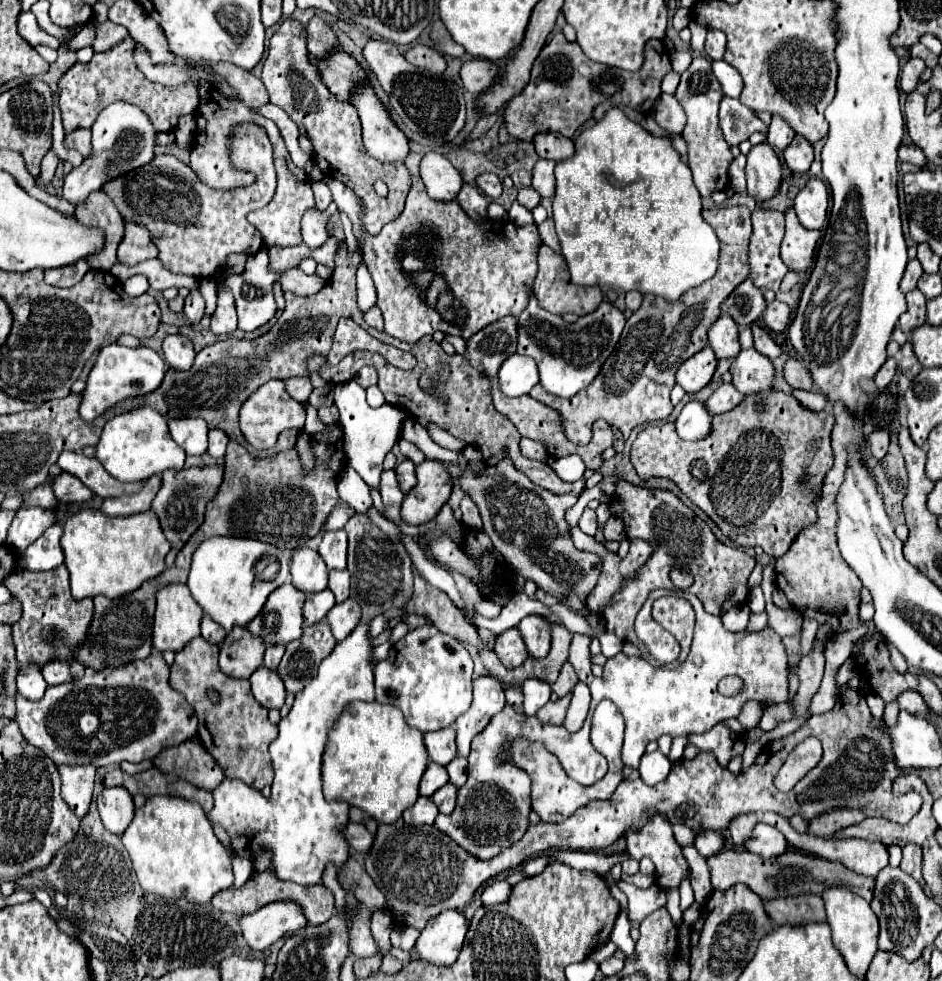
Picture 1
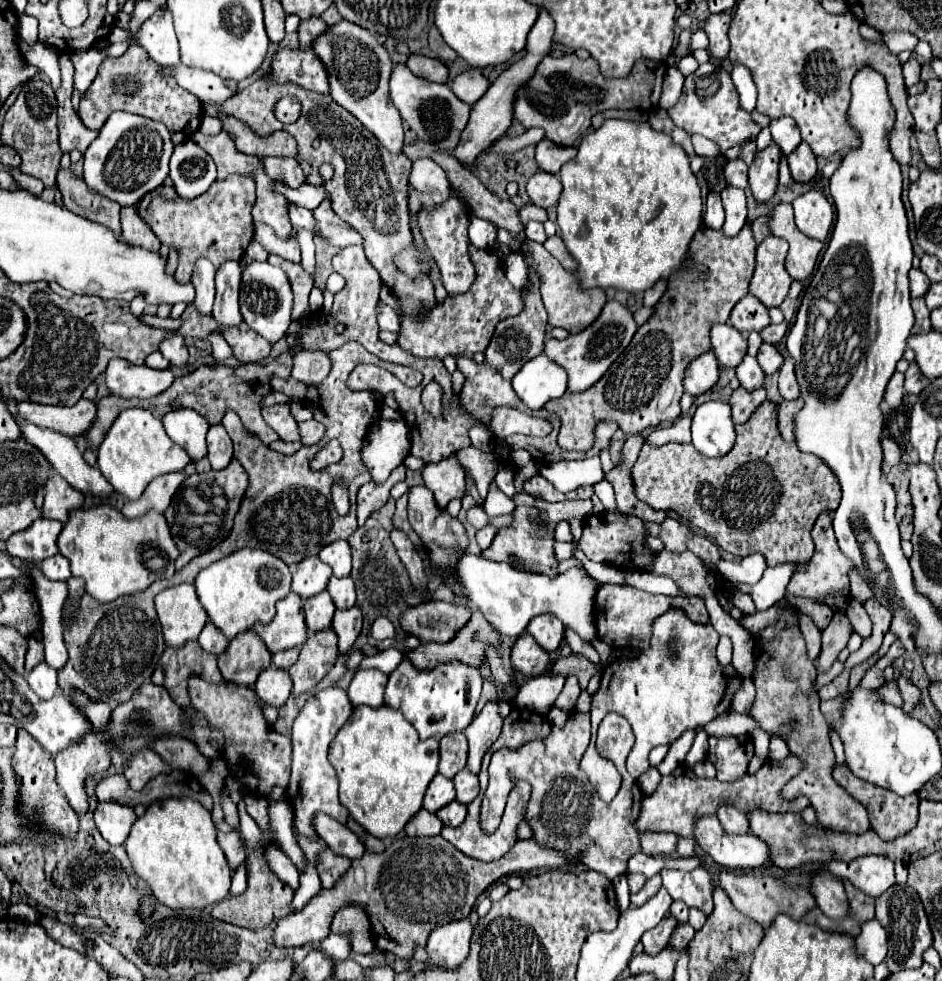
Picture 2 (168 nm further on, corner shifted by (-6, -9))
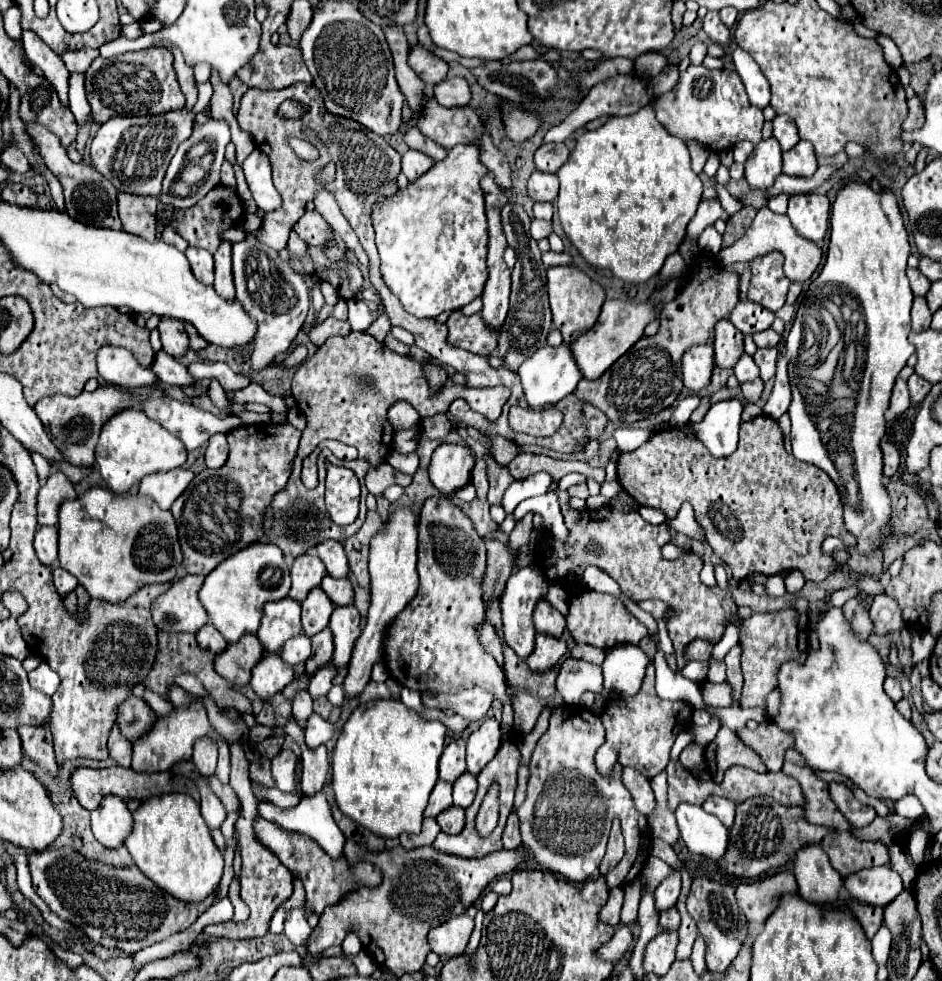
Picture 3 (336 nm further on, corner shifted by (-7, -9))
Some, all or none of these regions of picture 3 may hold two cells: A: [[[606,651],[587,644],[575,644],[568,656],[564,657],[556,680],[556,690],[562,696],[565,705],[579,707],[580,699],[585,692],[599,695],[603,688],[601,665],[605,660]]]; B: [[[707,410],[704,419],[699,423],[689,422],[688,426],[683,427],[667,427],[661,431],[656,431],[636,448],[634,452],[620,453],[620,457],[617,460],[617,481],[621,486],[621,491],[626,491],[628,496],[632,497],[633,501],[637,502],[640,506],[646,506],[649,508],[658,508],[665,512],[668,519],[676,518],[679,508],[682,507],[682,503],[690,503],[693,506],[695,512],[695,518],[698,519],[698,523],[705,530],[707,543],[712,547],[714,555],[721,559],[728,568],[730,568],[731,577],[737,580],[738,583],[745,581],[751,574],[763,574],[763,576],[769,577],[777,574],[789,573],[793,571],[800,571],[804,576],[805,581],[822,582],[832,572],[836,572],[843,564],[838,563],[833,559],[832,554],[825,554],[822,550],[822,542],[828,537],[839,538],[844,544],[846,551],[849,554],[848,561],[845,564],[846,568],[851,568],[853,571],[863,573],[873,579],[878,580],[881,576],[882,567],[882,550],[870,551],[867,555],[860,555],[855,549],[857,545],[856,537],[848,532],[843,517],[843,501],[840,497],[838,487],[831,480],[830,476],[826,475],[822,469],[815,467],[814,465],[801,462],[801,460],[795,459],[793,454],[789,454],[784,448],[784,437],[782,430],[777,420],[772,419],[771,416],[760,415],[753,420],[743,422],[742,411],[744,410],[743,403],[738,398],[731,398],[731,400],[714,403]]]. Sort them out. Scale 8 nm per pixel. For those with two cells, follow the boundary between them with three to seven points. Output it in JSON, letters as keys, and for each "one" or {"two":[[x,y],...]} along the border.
{"A":{"two":[[568,656],[584,660],[600,665]]},"B":{"two":[[743,422],[738,430],[735,450],[723,457],[713,456],[689,426]]}}

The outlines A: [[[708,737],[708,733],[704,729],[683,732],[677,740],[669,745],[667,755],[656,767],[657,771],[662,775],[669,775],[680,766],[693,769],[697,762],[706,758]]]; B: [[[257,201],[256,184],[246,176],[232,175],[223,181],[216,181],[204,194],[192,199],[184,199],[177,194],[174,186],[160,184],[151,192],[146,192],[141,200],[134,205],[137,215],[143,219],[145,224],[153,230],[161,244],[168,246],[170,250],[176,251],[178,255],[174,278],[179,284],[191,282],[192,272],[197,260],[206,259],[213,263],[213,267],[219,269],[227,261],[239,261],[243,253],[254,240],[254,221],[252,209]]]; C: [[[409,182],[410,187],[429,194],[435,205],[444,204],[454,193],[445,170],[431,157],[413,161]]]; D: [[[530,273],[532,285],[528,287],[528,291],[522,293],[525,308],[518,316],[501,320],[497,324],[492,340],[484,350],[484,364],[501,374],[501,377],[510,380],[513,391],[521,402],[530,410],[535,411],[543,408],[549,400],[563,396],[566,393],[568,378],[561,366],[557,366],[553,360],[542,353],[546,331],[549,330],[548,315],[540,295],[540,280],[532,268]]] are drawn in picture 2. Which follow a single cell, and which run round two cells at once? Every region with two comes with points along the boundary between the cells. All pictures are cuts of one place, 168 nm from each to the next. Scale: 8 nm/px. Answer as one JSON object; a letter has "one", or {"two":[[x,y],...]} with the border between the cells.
{"A":{"two":[[696,731],[690,748],[685,754],[683,765]]},"B":"one","C":"one","D":{"two":[[542,353],[529,359],[512,376],[511,380]]}}

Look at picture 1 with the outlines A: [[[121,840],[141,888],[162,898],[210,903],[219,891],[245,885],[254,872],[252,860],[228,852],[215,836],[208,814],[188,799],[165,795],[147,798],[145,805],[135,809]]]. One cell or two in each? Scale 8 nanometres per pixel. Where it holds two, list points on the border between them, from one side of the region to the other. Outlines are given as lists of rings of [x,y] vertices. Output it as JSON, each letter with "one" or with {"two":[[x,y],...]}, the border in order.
{"A":{"two":[[232,854],[230,862],[234,885]]}}

